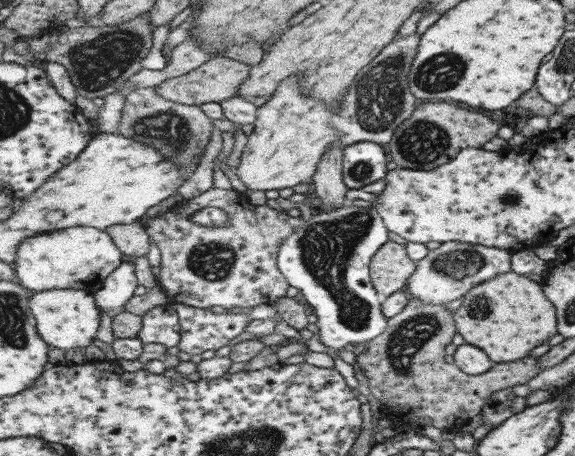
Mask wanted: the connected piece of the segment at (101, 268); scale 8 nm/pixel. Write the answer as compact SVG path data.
M72 227L26 238L16 252L16 278L30 291L86 290L95 295L106 278L124 262L124 253L107 231L93 227Z

